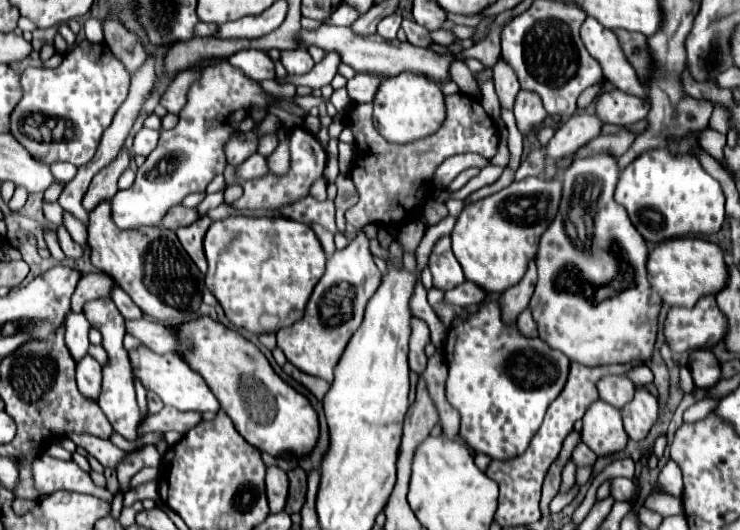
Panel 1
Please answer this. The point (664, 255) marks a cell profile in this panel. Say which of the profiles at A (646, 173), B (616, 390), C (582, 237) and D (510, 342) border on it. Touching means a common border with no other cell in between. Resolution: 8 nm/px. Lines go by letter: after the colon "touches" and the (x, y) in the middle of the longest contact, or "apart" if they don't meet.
A: touches (679, 236)
B: apart
C: touches (647, 277)
D: apart

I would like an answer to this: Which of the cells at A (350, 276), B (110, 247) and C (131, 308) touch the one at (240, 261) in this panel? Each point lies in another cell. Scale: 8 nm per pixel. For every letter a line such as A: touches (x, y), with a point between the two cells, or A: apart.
A: touches (308, 298)
B: touches (204, 281)
C: apart

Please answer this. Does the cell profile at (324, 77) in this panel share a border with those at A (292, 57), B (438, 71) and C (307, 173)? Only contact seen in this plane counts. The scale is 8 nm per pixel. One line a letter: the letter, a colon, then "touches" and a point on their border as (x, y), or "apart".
A: touches (303, 73)
B: touches (336, 52)
C: apart

